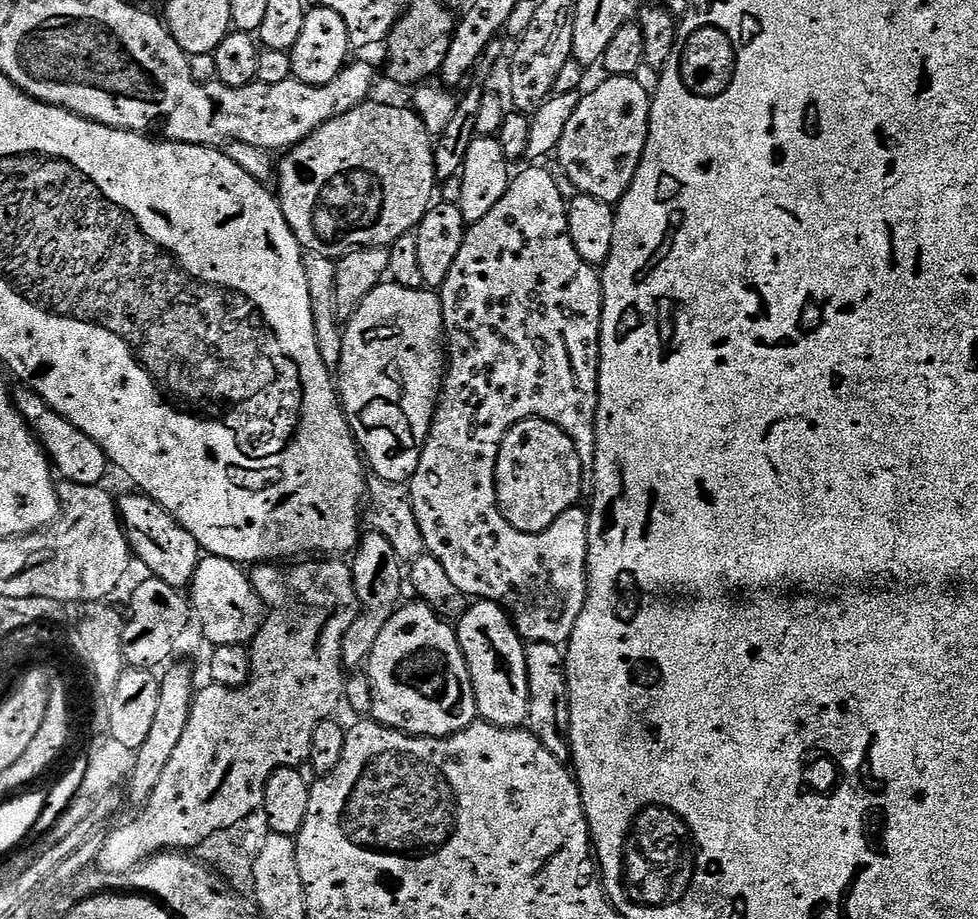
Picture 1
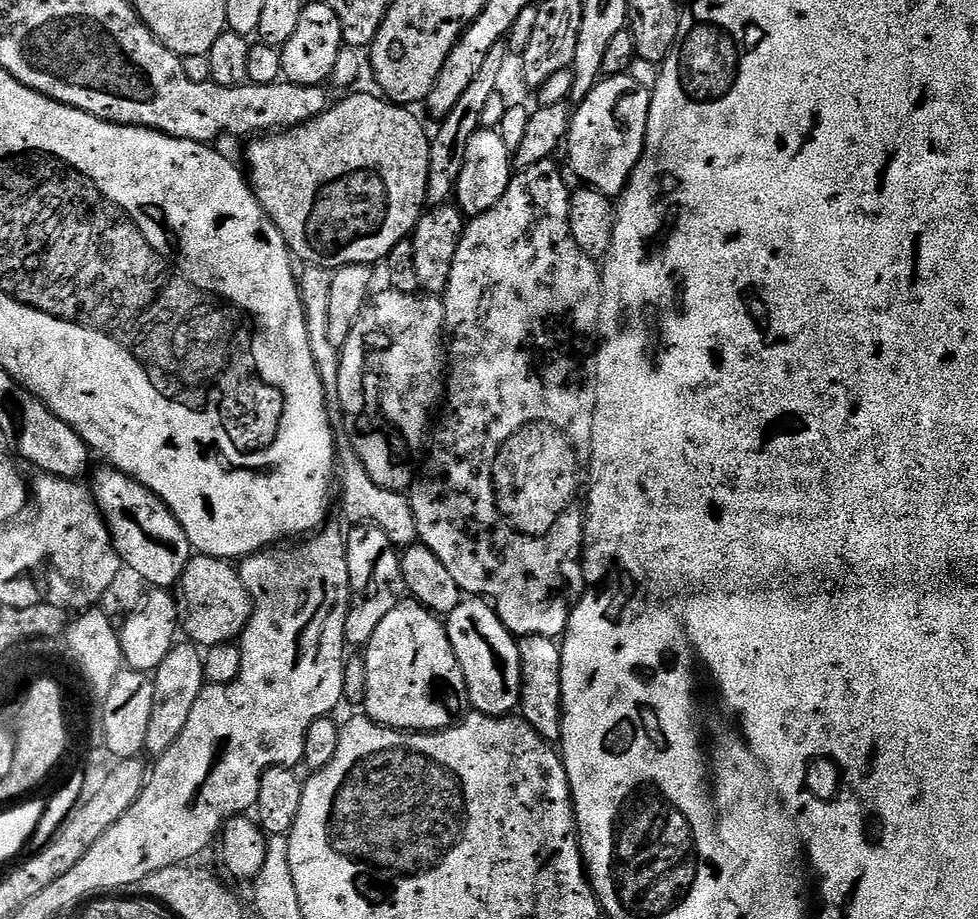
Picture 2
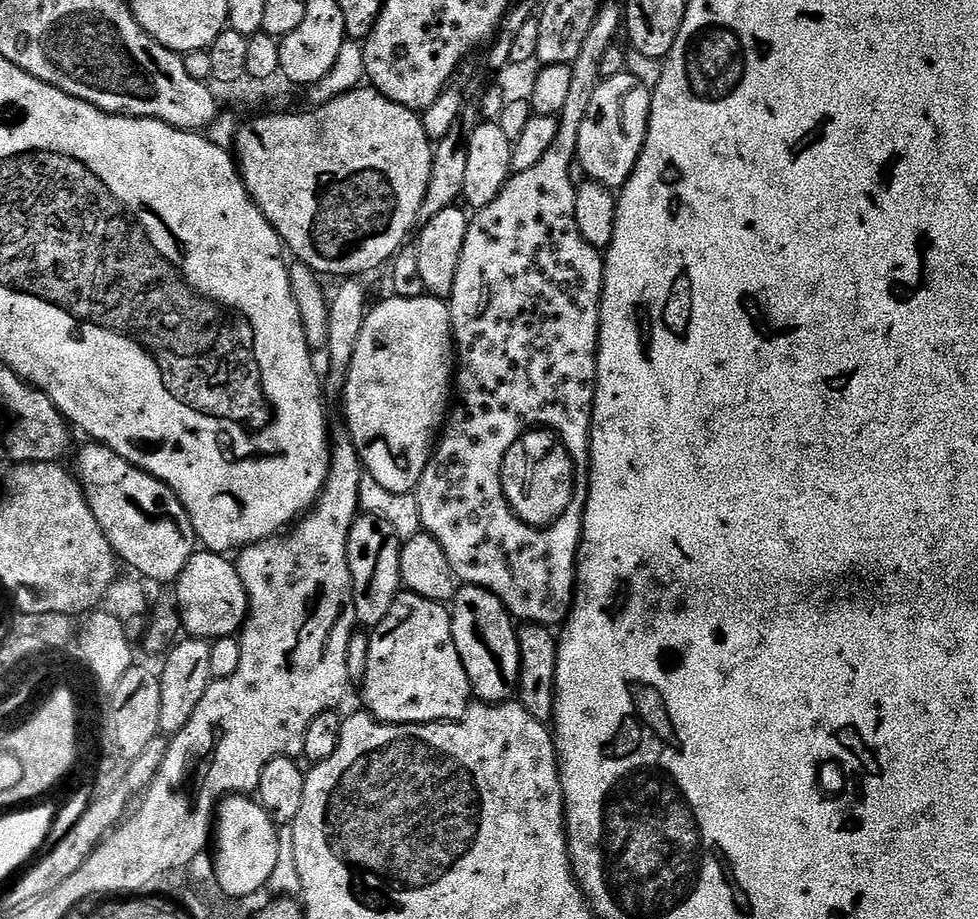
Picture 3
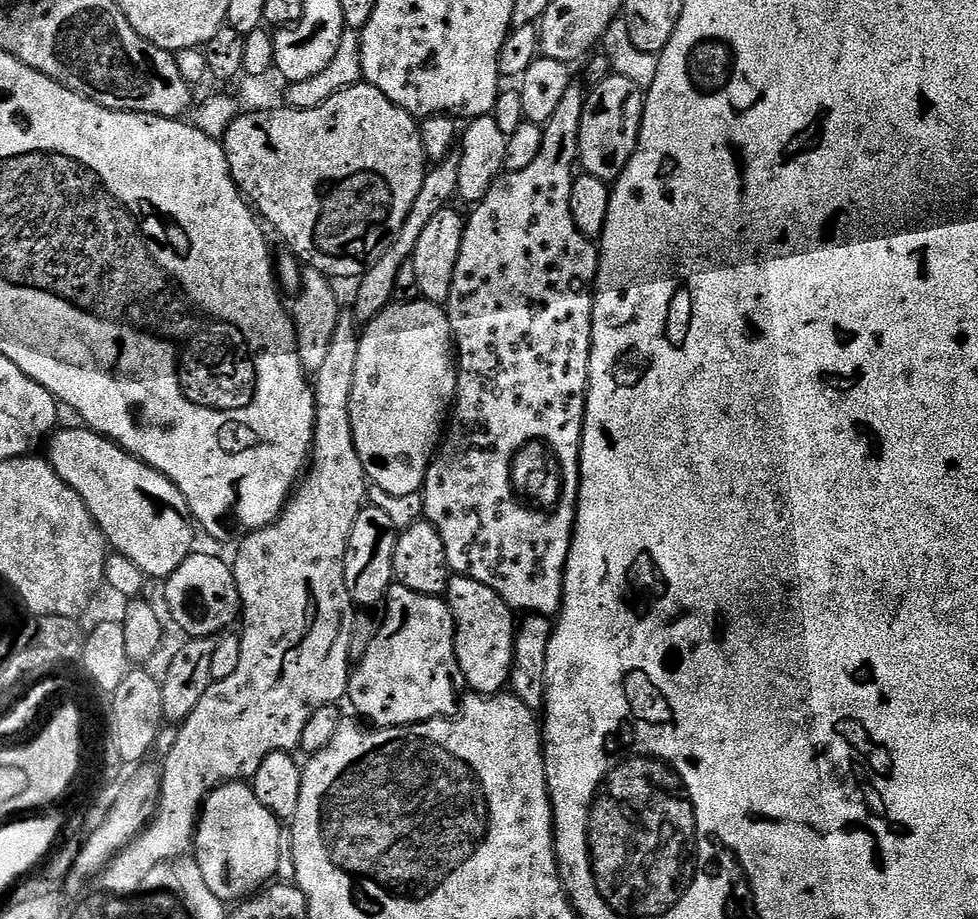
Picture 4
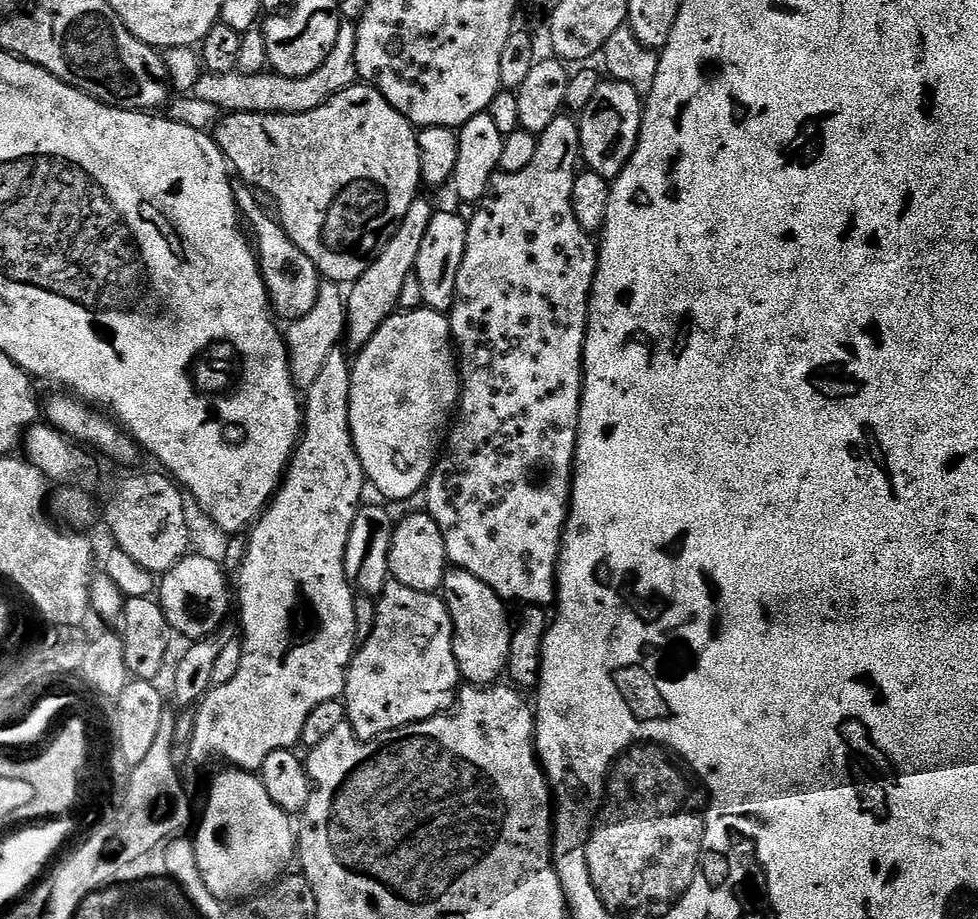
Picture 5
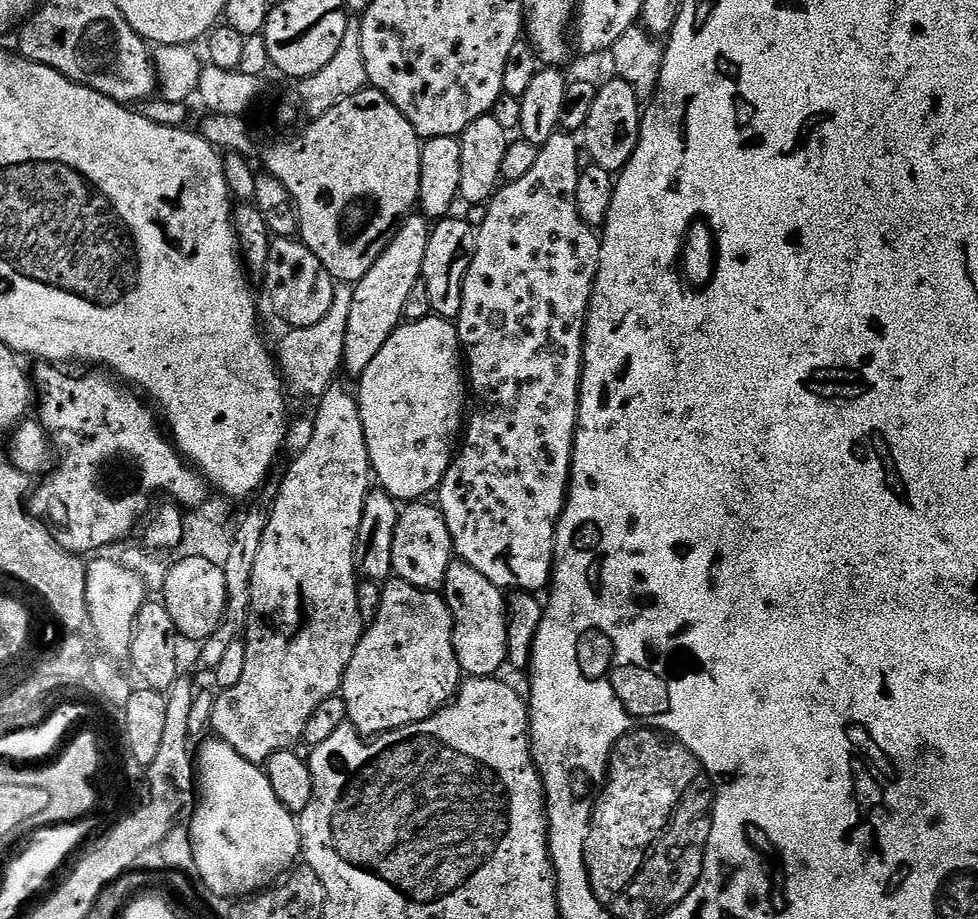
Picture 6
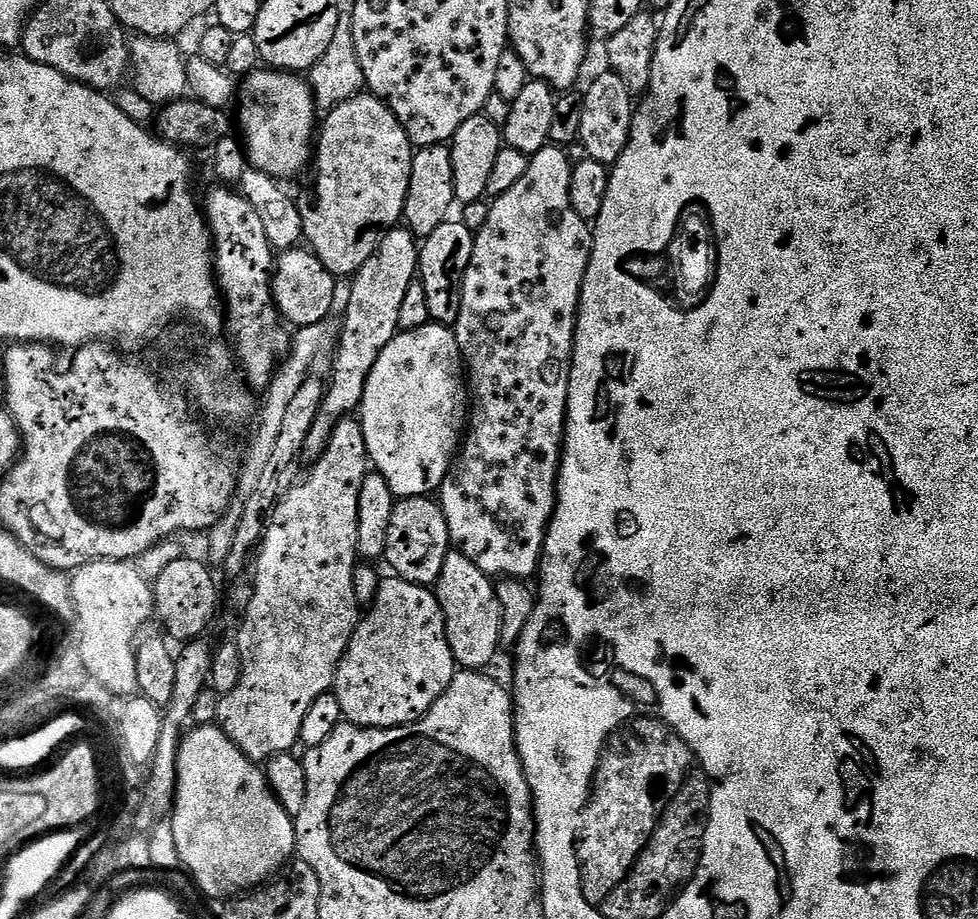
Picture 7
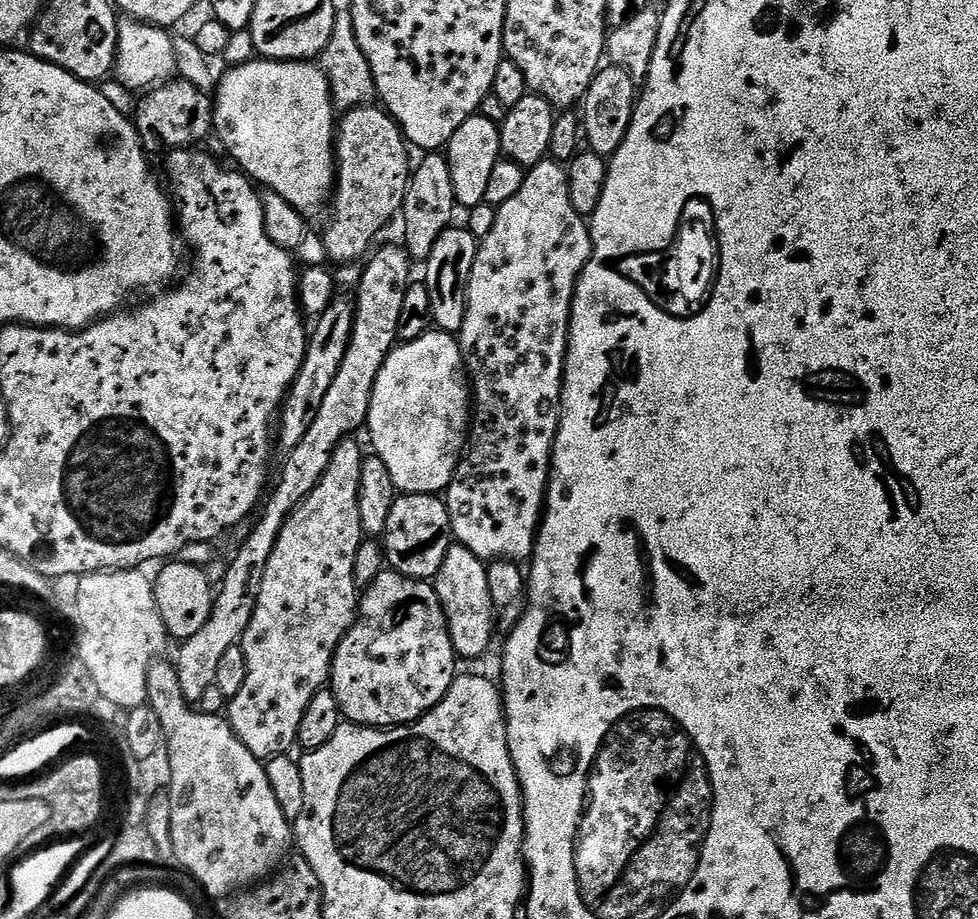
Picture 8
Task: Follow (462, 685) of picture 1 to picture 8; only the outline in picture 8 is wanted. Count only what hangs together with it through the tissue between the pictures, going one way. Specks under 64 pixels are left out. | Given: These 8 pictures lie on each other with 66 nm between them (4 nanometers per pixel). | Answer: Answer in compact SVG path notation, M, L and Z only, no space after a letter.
M383 570L374 578L368 588L363 589L358 600L358 615L352 622L352 629L342 638L342 642L332 659L330 687L338 698L341 717L349 724L363 724L365 728L401 728L403 724L414 724L417 720L421 720L435 704L442 702L442 698L450 690L452 681L456 679L457 675L458 657L450 642L448 623L444 617L442 606L438 602L435 587L427 579L416 579L393 570Z

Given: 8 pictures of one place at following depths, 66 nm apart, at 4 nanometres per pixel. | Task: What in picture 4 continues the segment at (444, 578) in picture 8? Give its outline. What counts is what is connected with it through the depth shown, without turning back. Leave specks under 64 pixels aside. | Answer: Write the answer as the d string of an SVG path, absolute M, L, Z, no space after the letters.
M453 575L448 581L446 599L456 620L456 657L463 683L476 694L500 694L512 678L512 655L516 645L517 617L506 601L469 576Z

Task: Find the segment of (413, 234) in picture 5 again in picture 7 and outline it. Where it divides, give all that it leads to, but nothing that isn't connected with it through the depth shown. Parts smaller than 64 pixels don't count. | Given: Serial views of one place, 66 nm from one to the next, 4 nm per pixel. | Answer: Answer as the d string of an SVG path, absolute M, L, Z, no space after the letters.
M395 226L384 232L373 256L351 277L353 290L350 304L346 306L342 317L340 336L330 360L332 381L327 381L320 412L306 437L302 455L305 461L317 460L326 450L336 425L359 409L366 390L366 378L370 378L370 370L374 370L378 354L382 354L382 350L386 350L397 332L401 331L399 314L402 302L405 301L406 290L417 279L419 262L417 237L407 227Z

